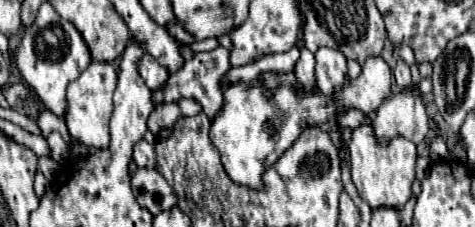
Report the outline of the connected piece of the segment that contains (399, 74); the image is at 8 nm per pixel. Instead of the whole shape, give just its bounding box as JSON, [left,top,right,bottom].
[393,59,411,89]

